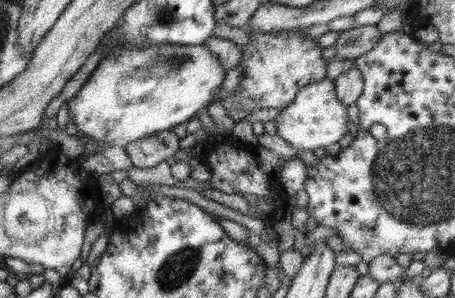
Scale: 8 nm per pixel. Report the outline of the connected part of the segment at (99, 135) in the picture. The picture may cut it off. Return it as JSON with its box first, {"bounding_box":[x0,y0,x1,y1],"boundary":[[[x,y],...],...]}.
{"bounding_box":[64,43,227,146],"boundary":[[[159,43],[129,47],[118,52],[118,58],[99,62],[89,80],[64,107],[77,131],[101,145],[127,146],[162,131],[172,131],[175,125],[191,121],[197,112],[214,103],[221,92],[227,71],[221,61],[203,45]]]}

